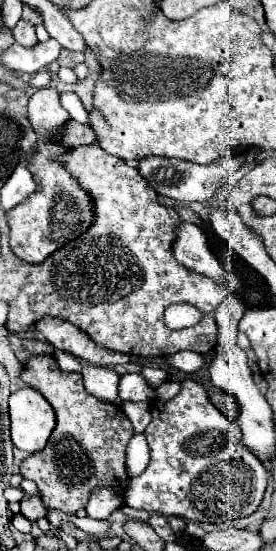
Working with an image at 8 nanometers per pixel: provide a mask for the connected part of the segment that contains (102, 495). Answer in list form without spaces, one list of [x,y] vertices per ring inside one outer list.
[[[96,488],[96,492],[92,492],[88,500],[86,512],[90,518],[106,518],[110,512],[120,508],[120,504],[122,504],[120,492],[112,492],[112,488]]]

